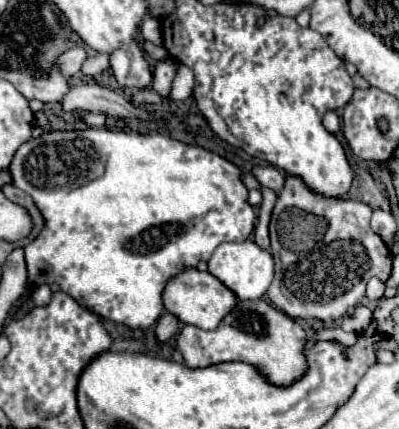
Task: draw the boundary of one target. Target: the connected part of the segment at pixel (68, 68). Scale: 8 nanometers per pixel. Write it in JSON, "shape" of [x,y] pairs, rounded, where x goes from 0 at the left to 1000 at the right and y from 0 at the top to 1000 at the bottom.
{"shape":[[[180,107],[170,121],[150,131],[150,163],[170,177],[190,177],[216,140],[216,117],[206,107]]]}

